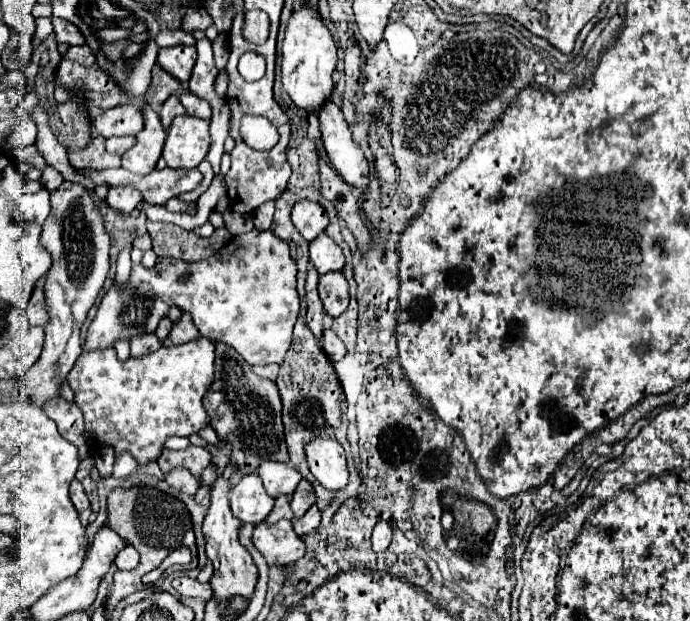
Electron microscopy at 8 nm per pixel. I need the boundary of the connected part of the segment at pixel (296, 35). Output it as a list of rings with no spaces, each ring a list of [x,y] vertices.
[[[311,5],[293,11],[285,41],[283,41],[283,89],[289,93],[295,107],[303,113],[303,117],[311,113],[319,113],[319,109],[331,99],[333,93],[333,71],[337,65],[337,49],[329,29],[323,25],[321,15],[311,9]]]

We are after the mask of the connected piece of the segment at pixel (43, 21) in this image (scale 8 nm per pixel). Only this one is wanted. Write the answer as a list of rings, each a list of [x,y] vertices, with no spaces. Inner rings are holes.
[[[40,17],[36,18],[35,22],[35,38],[39,41],[45,40],[45,37],[53,32],[51,18]]]

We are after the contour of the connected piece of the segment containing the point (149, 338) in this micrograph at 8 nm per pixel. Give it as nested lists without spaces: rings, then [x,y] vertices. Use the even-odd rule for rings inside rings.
[[[141,333],[139,337],[131,337],[131,357],[141,357],[143,353],[153,353],[163,343],[155,333]]]

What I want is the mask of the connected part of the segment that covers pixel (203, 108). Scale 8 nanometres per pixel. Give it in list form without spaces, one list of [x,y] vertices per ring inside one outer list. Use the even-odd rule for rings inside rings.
[[[183,93],[181,101],[183,101],[183,107],[187,109],[189,115],[201,117],[201,119],[211,119],[211,107],[209,107],[207,101],[203,101],[203,99],[199,99],[191,93]]]

